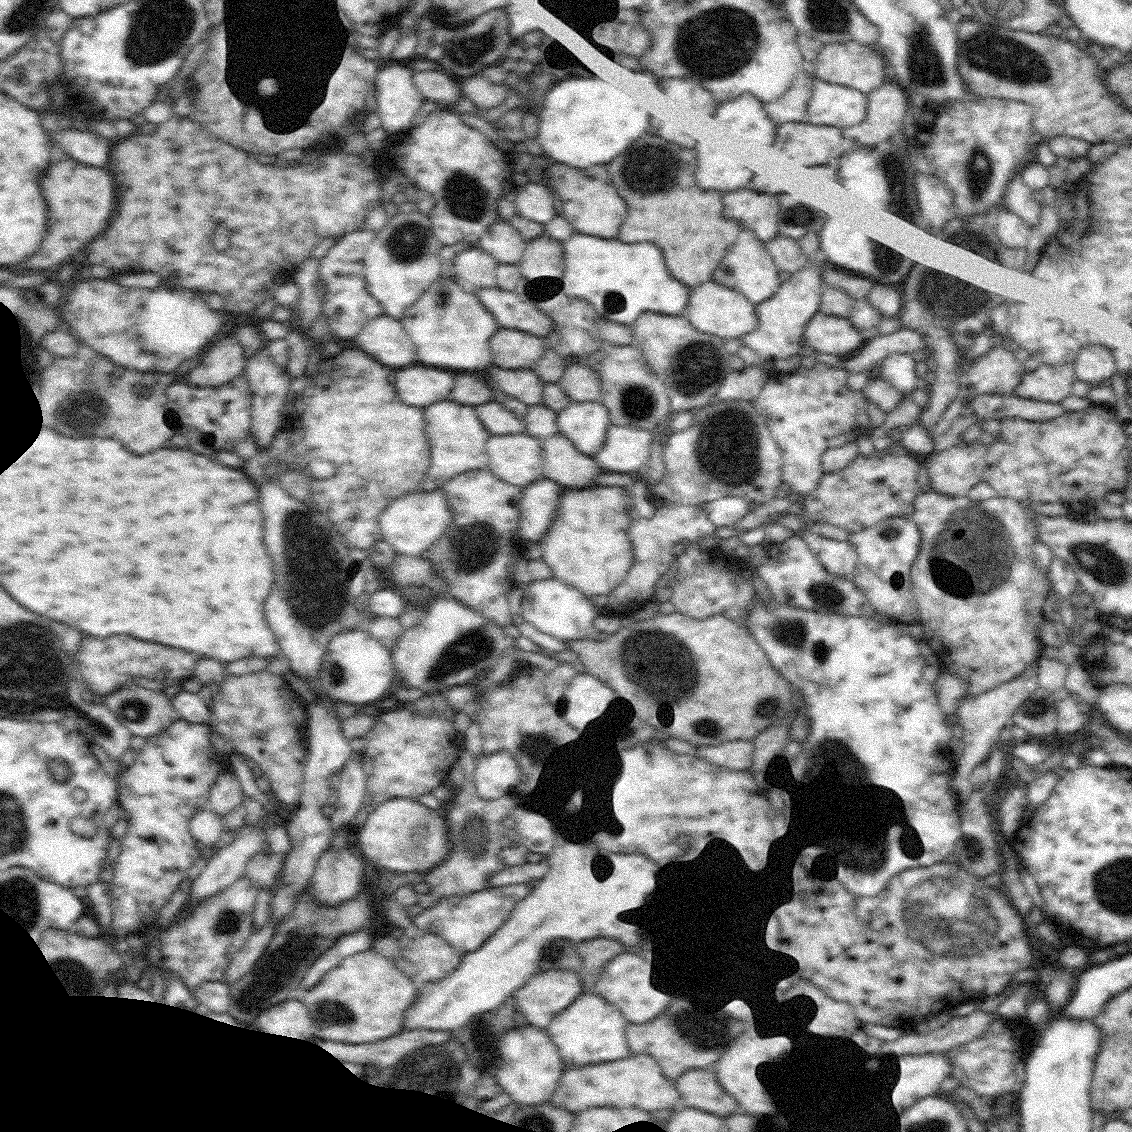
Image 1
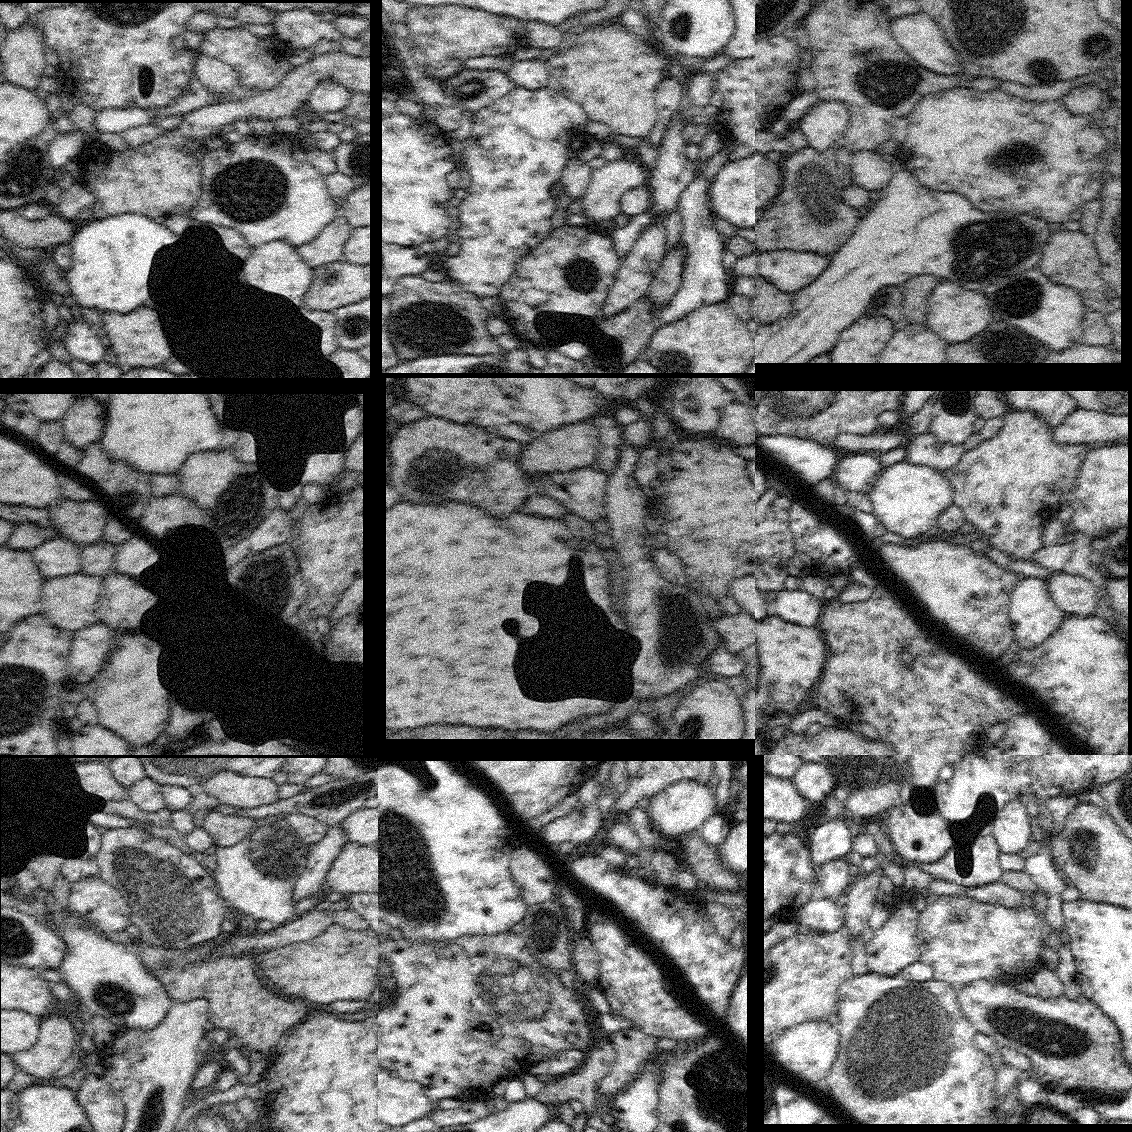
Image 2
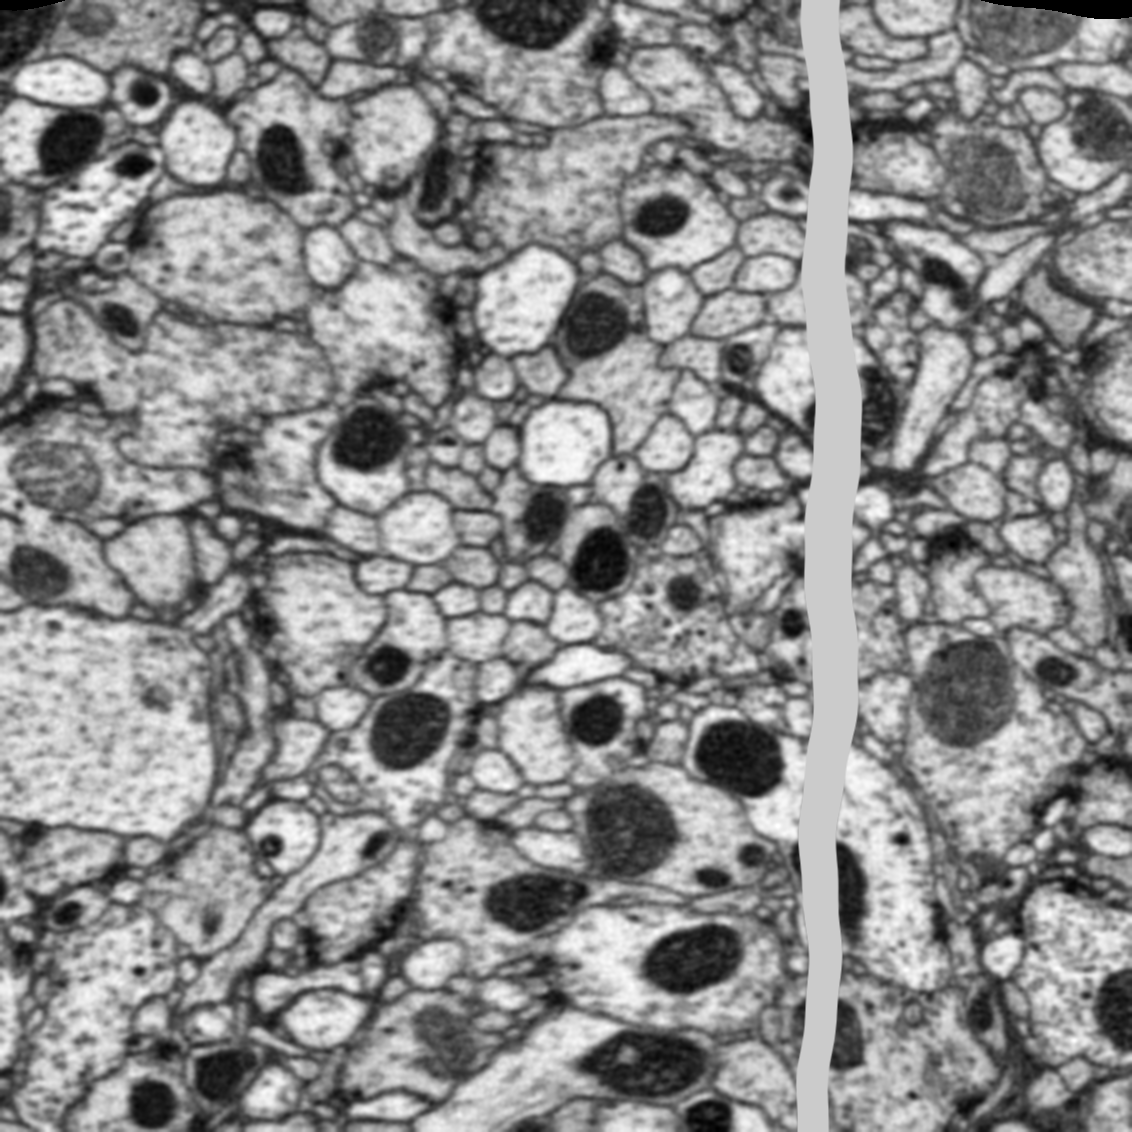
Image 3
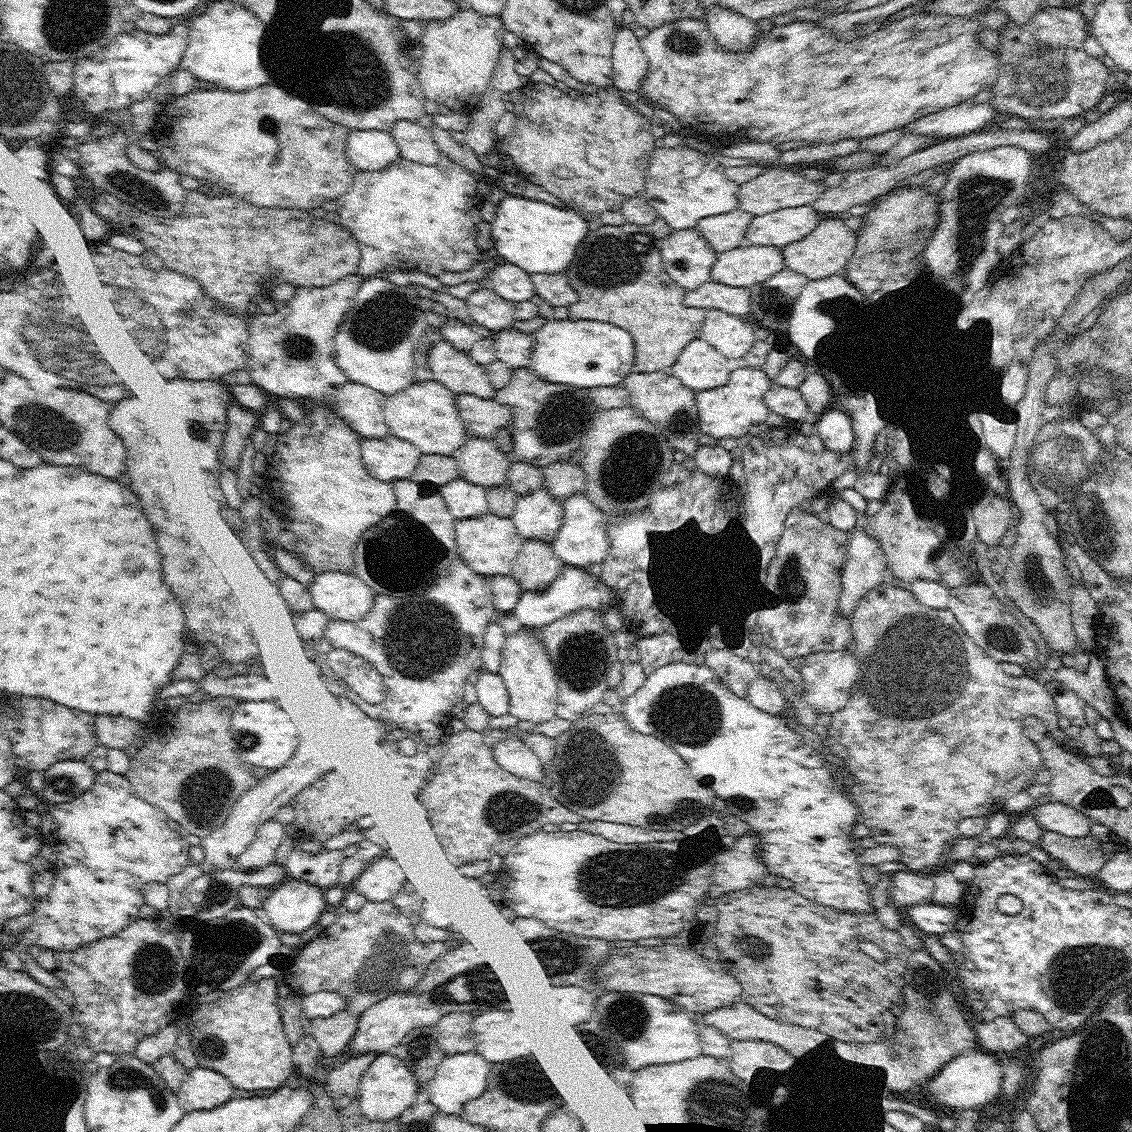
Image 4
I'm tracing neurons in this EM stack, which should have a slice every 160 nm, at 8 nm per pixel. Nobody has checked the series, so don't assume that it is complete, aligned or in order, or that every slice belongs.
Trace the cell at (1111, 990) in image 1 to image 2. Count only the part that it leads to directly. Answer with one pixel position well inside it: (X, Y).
(636, 1109)

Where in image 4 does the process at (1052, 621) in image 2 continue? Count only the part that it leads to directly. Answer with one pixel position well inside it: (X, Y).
(369, 151)

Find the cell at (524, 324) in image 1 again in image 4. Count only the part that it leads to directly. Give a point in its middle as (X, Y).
(452, 368)

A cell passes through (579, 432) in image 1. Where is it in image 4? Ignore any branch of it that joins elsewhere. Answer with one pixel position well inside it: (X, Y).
(536, 518)

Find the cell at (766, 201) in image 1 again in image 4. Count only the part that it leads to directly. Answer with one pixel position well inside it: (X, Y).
(733, 300)

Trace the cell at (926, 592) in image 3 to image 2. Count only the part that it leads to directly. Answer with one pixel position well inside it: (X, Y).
(862, 897)

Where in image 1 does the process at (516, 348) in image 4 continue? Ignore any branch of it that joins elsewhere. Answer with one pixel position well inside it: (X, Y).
(543, 264)

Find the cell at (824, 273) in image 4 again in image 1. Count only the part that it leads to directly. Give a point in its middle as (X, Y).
(885, 116)

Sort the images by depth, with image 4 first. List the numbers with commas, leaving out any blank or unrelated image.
4, 3, 2, 1

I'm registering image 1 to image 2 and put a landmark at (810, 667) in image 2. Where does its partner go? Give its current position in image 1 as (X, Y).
(91, 209)

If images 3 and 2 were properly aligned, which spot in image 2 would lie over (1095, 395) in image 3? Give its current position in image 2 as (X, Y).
(295, 1113)

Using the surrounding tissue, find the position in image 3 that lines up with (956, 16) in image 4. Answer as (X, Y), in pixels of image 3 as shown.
(920, 120)

